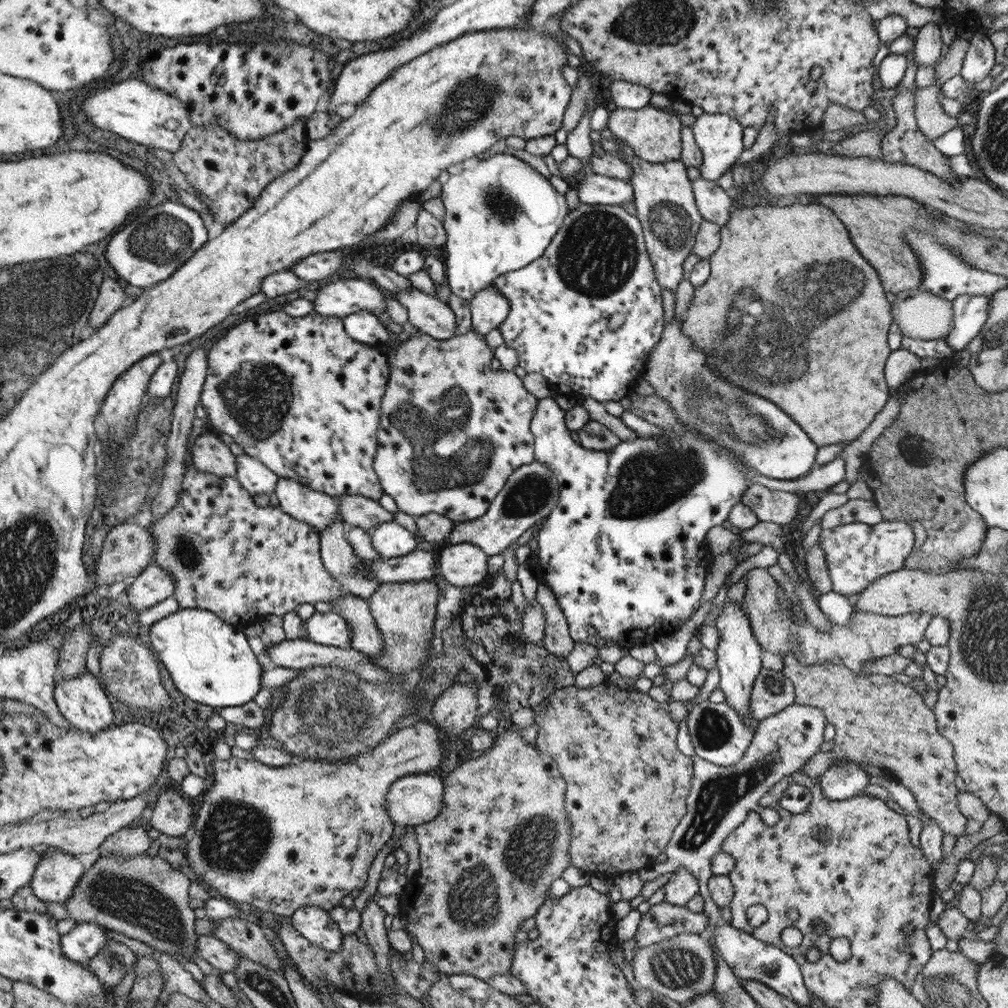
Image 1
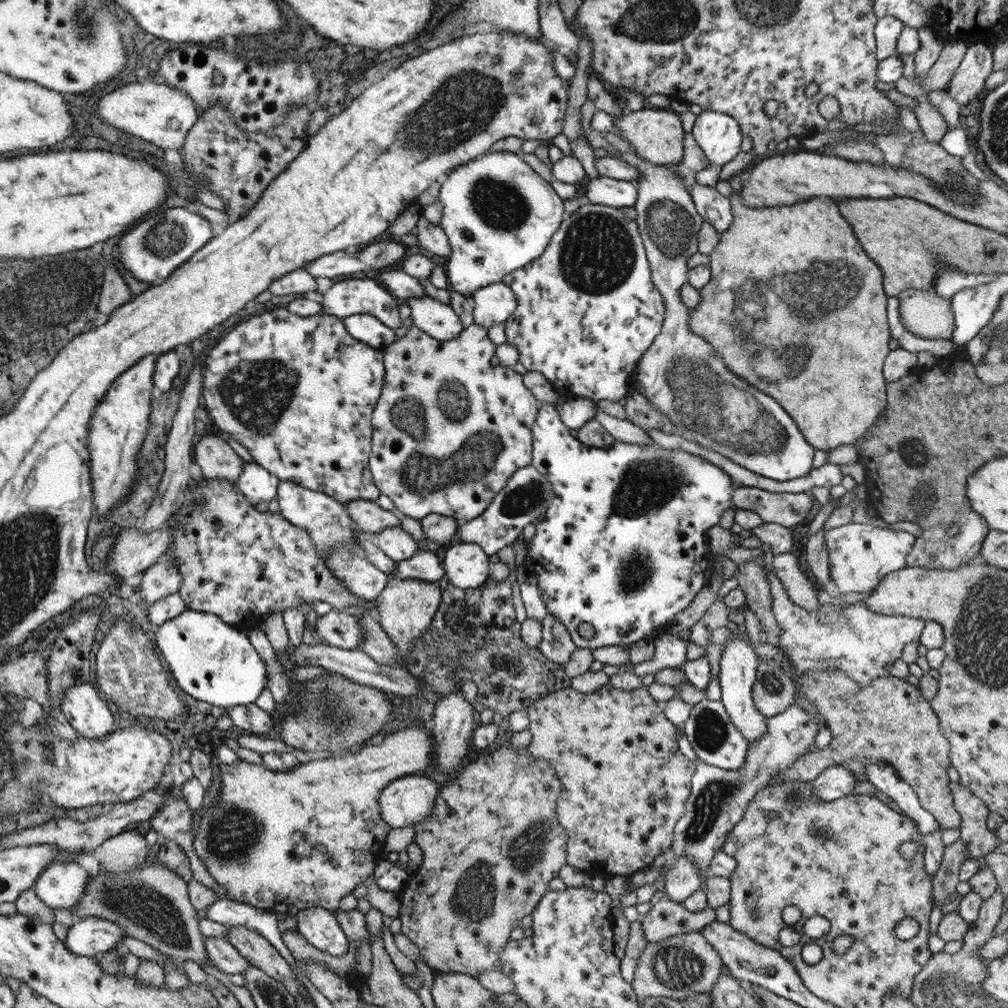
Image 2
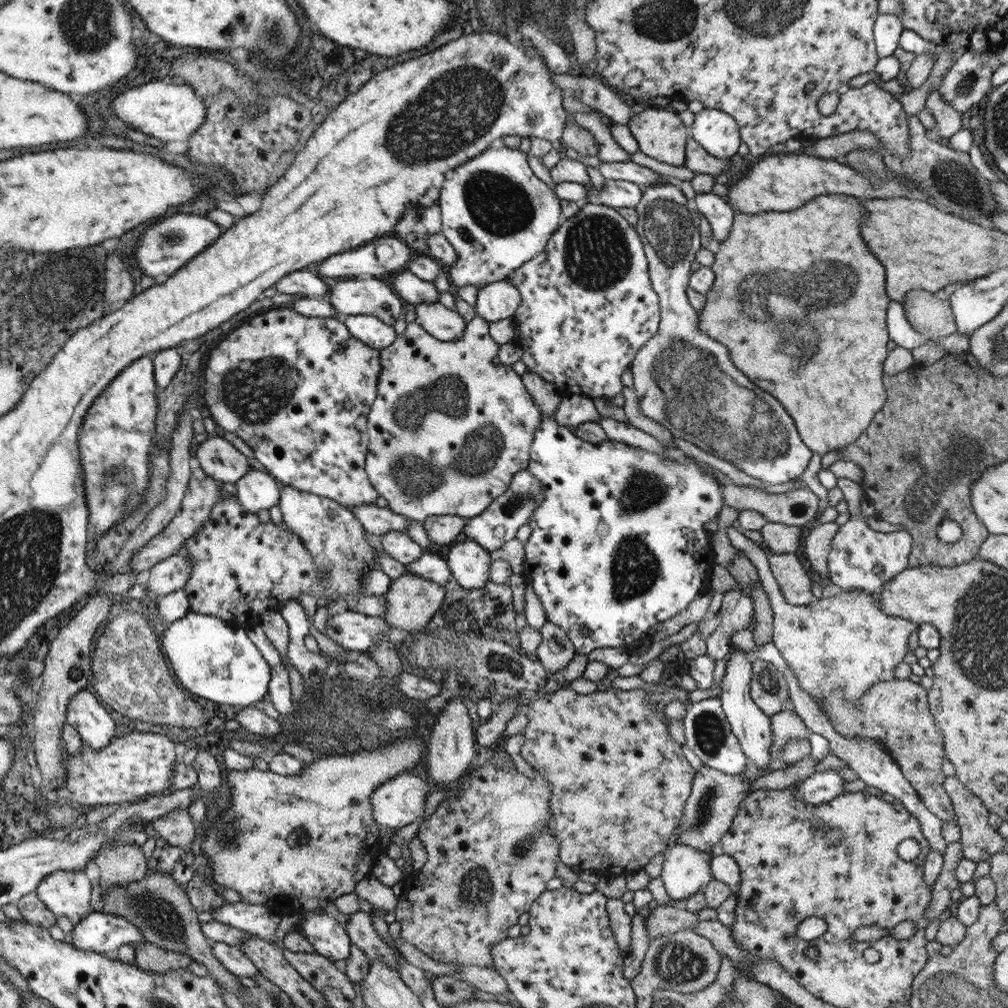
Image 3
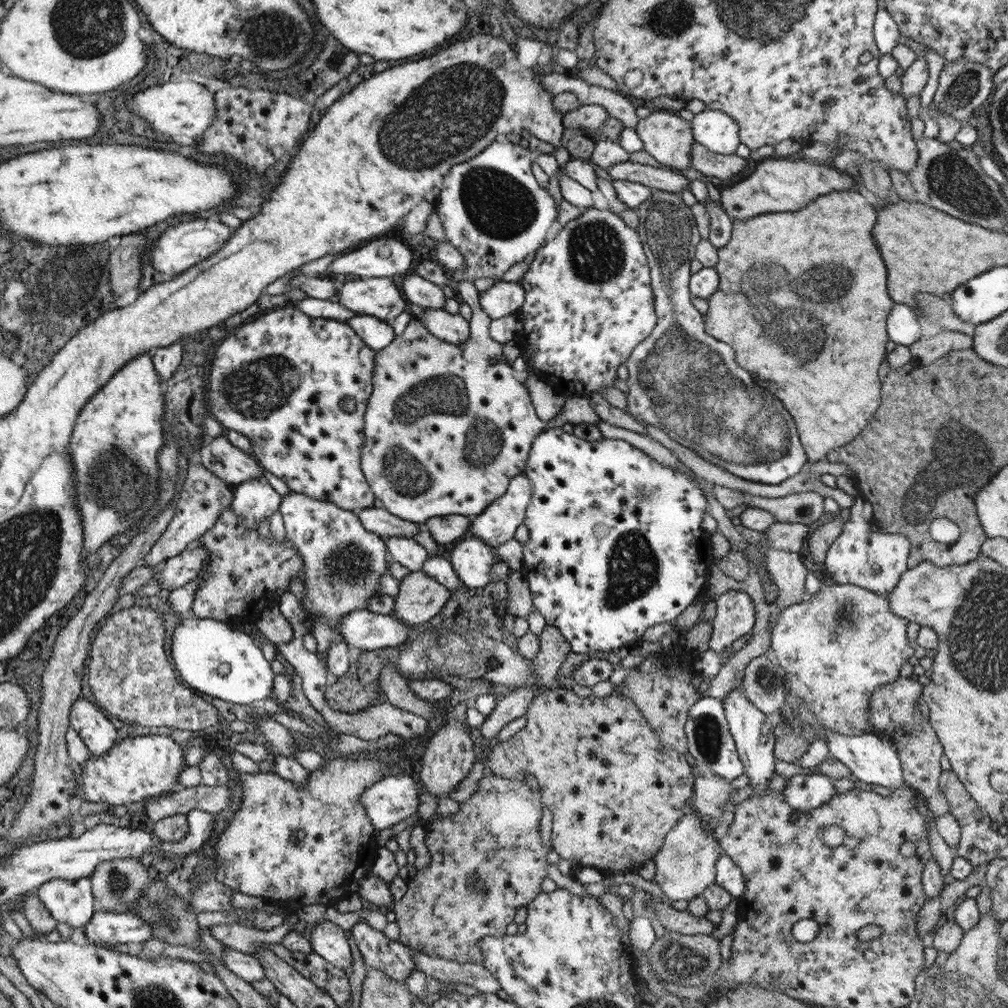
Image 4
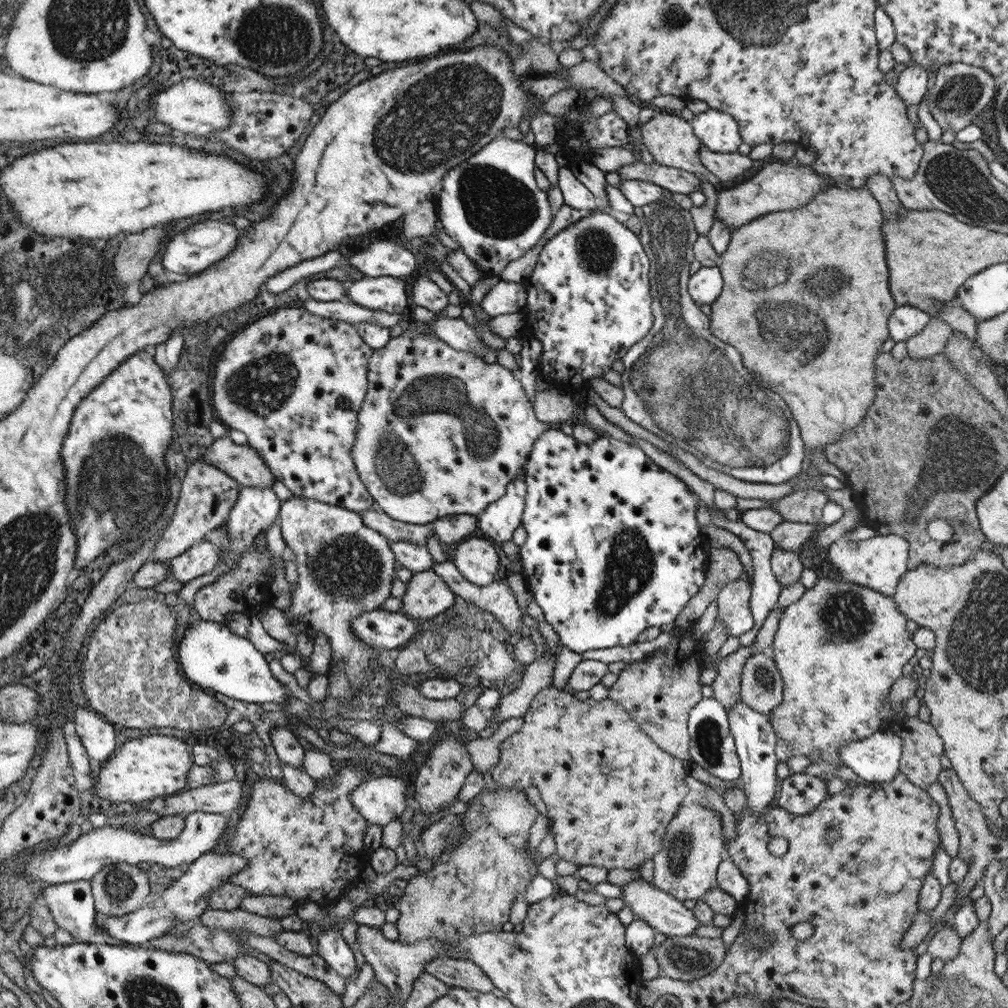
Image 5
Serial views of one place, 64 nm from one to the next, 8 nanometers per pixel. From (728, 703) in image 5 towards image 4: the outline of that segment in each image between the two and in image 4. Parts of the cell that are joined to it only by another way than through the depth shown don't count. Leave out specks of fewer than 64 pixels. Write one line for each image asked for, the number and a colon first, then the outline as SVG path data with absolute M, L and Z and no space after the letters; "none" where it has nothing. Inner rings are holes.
4: M747 558L747 564L749 564L749 576L747 576L747 580L743 580L743 582L739 582L741 584L741 590L745 592L745 594L749 594L749 598L751 598L751 602L753 602L753 608L755 608L755 626L753 626L753 630L751 630L751 638L749 638L749 642L739 650L739 652L735 652L721 668L719 668L719 672L717 672L717 676L711 680L711 684L709 684L709 688L703 692L705 694L705 698L715 698L715 700L725 700L725 696L731 692L731 690L735 690L735 688L739 688L739 690L743 690L743 686L741 686L741 682L743 682L743 670L745 670L745 666L753 660L753 658L757 658L757 656L765 656L767 652L769 652L769 648L771 648L771 632L769 632L769 614L771 614L771 606L769 606L769 602L767 602L767 598L765 598L765 592L763 592L763 586L761 586L761 578L759 578L759 574L757 574L757 568L755 568L755 564Z

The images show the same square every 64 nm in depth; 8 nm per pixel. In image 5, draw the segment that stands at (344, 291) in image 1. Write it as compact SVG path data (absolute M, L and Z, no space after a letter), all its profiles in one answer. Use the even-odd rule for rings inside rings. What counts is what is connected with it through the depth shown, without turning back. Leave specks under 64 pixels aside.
M361 278L347 288L347 300L369 310L383 310L387 314L409 312L411 300L407 298L407 286L401 278Z

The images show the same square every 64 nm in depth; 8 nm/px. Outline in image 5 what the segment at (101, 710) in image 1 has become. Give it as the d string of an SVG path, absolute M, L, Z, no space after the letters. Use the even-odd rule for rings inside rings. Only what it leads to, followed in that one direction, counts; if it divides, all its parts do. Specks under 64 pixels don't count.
M77 706L73 714L73 726L77 732L77 738L81 740L83 748L87 750L87 756L93 766L99 766L109 760L109 756L115 752L115 736L113 726L99 716L89 706Z

